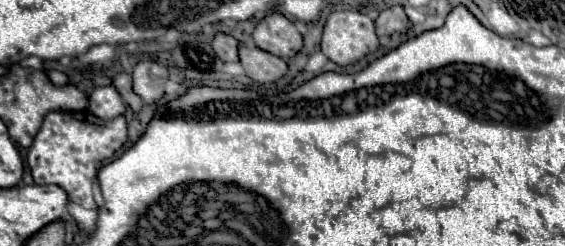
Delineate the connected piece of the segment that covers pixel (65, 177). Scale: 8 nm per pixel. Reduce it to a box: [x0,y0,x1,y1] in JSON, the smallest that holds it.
[28,112,126,208]

